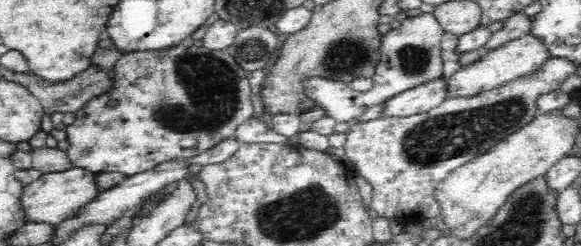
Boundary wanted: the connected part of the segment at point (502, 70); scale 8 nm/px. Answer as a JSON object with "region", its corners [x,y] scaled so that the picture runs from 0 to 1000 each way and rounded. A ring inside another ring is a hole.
{"region":[[[916,130],[909,134],[898,150],[885,154],[883,167],[857,183],[854,199],[830,215],[826,244],[806,272],[792,276],[776,313],[775,382],[823,386],[821,378],[876,346],[886,325],[926,309],[950,240],[952,220],[938,159]]]}

